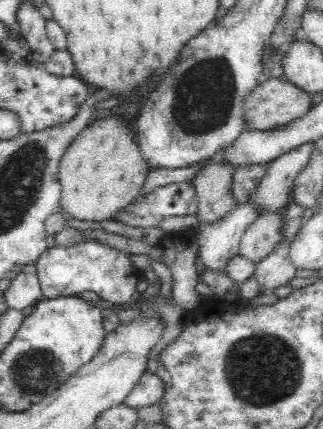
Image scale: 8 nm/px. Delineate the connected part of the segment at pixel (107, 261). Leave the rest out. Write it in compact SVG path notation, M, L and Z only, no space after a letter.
M86 239L68 247L55 244L35 259L35 272L40 282L44 298L78 295L84 291L94 291L112 304L131 301L136 283L144 277L144 272L132 265L128 254L98 240Z

